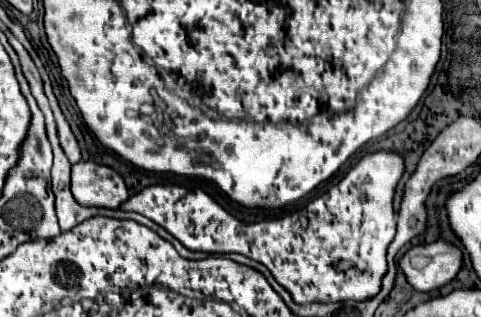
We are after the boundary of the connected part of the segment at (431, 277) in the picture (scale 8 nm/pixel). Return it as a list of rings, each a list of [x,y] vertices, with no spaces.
[[[450,241],[412,247],[400,261],[416,291],[432,291],[452,281],[462,269],[462,251]]]

